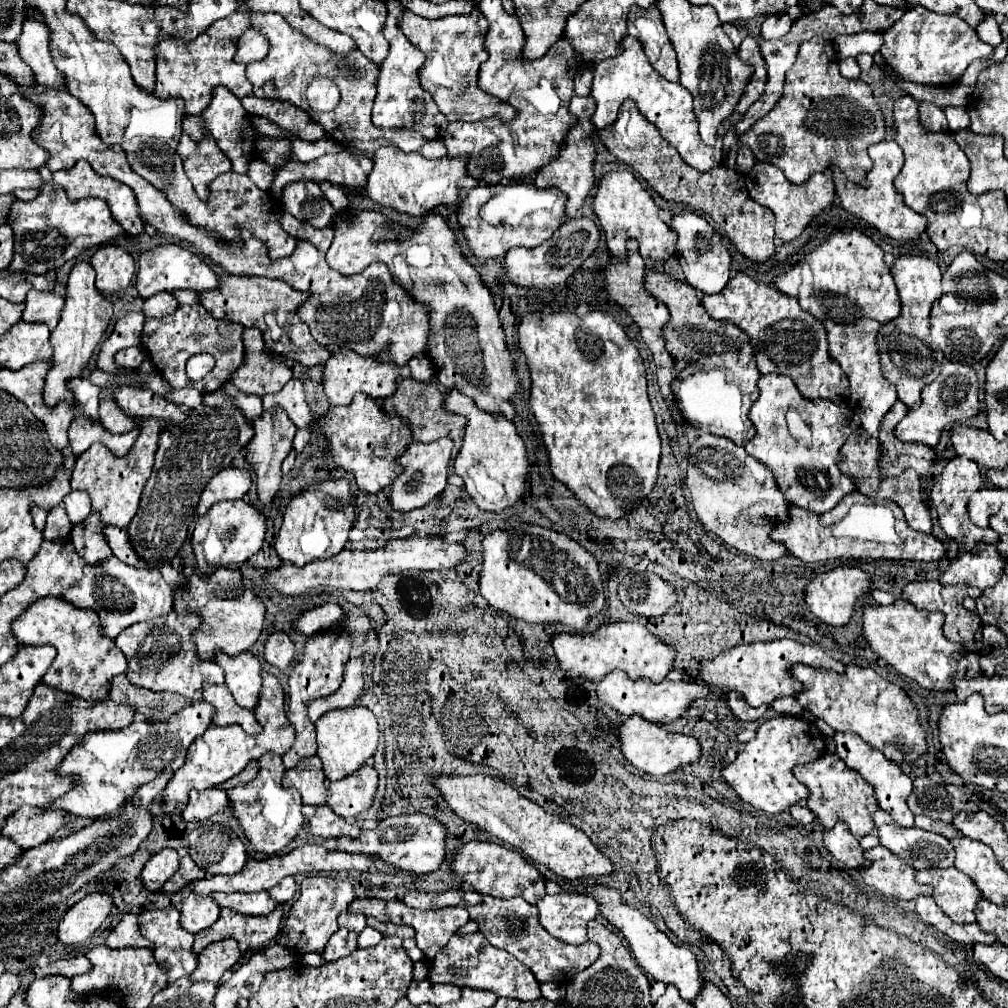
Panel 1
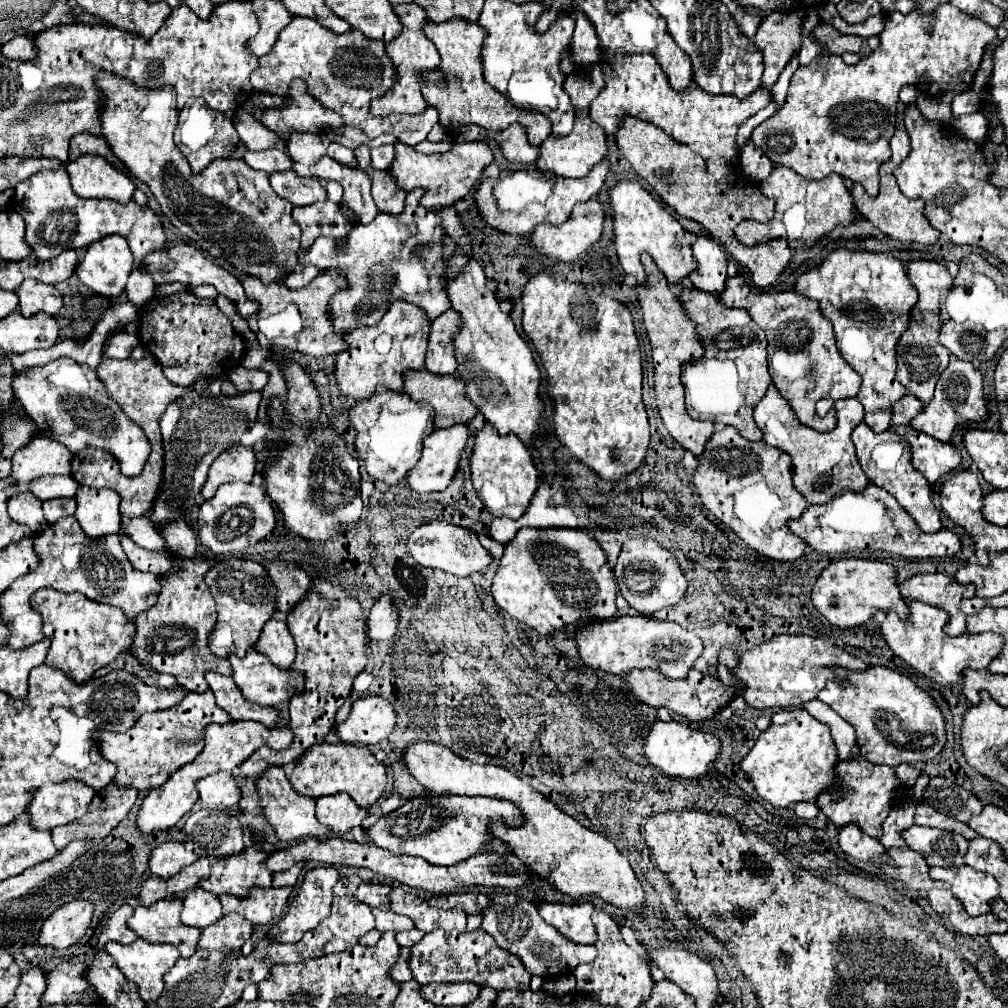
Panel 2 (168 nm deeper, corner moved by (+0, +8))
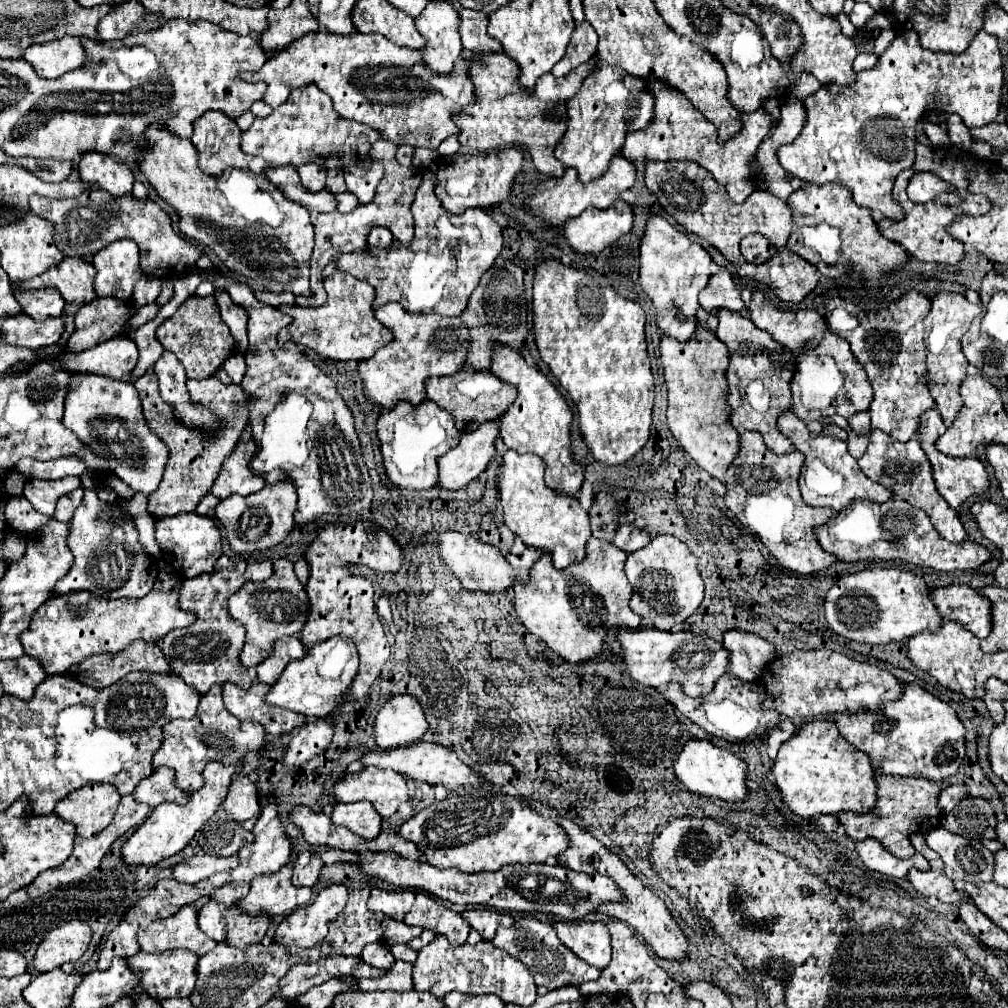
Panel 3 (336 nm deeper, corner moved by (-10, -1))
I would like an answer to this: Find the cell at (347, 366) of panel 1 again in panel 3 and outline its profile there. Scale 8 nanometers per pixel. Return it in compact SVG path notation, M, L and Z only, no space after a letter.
M397 304L379 306L375 310L375 318L395 334L395 340L375 352L373 358L359 362L359 374L365 384L365 394L371 402L383 408L393 408L401 400L417 406L427 398L427 378L449 376L465 366L469 330L461 318L445 318L439 314L409 314L403 306Z

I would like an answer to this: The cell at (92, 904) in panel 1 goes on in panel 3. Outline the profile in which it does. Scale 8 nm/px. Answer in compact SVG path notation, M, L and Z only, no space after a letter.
M71 920L59 928L47 932L39 944L33 960L33 968L43 974L61 968L65 962L75 962L87 950L91 940L91 928L81 920Z

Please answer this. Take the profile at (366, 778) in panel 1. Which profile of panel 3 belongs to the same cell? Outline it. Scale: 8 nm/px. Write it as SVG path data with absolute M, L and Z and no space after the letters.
M365 768L357 774L341 776L333 786L333 794L339 802L367 800L383 818L393 816L409 798L403 774L381 768Z

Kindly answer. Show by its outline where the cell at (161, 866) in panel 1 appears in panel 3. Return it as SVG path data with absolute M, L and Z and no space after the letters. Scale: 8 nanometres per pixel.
M233 854L229 858L219 858L219 856L193 856L189 860L183 860L181 864L177 864L173 868L173 878L177 882L187 882L187 884L195 884L203 878L209 878L215 872L221 870L233 870L239 864L239 856Z

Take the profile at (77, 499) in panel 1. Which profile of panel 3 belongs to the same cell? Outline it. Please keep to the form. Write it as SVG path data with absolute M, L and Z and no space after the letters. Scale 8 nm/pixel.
M61 478L57 482L25 482L23 496L33 504L33 508L37 512L51 518L57 498L79 486L81 486L79 478Z

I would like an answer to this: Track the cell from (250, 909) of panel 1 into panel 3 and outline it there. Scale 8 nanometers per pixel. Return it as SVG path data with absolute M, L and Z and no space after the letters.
M269 794L267 796L267 806L263 808L255 828L253 828L253 844L247 844L241 852L239 852L239 866L231 870L231 882L227 882L225 886L221 886L214 892L215 900L225 904L225 906L231 906L231 904L237 904L241 902L247 894L249 894L249 888L251 888L251 880L259 874L273 874L277 870L281 870L285 866L285 862L289 860L289 854L291 854L291 842L285 834L285 828L281 824L281 818L279 818L279 812L277 812L277 800L275 800L275 794Z

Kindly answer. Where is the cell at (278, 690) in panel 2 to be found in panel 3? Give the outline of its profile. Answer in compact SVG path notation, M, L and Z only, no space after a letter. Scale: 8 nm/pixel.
M345 636L327 638L311 646L311 652L307 652L301 660L293 660L285 668L277 684L273 684L271 692L265 696L265 702L287 710L295 710L305 716L325 718L341 710L343 696L349 692L357 676L357 670L359 670L359 654L353 640Z

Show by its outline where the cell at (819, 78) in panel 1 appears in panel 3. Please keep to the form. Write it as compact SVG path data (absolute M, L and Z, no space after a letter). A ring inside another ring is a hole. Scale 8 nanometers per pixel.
M901 30L889 44L889 48L879 56L879 62L875 68L859 72L857 80L851 86L837 86L827 84L819 92L811 94L805 100L807 108L807 124L801 136L793 144L781 146L777 152L781 166L801 178L803 182L811 184L843 184L853 192L853 198L859 206L877 210L889 220L903 220L905 212L903 208L893 200L891 190L893 182L899 172L907 170L915 162L915 124L919 118L929 110L939 112L955 112L963 118L963 122L969 128L985 126L997 120L999 106L1003 98L1003 62L997 48L997 38L991 38L985 30L977 34L977 38L969 44L969 48L961 54L937 54L923 50L919 44L919 38L913 30ZM829 110L837 110L837 120L845 118L845 122L837 122L835 126L827 126L827 118L831 116Z

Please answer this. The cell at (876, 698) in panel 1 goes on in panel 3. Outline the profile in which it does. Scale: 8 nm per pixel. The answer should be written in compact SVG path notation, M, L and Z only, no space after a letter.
M907 684L905 694L899 700L887 702L885 712L855 716L837 714L833 716L833 722L849 744L871 758L875 774L945 780L959 772L965 758L965 726L957 718L955 710L917 684Z

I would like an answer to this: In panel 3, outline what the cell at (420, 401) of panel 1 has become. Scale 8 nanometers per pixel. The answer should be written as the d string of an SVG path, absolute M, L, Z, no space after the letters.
M471 368L462 369L457 374L451 374L451 376L441 376L441 378L433 376L425 382L425 388L427 388L429 400L433 400L439 408L453 414L457 428L461 432L475 430L483 422L501 418L517 396L517 388L495 378L495 374L491 374L489 370L477 371Z

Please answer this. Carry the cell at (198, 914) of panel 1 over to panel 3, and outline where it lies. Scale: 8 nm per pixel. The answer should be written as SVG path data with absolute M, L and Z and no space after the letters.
M207 902L201 910L199 910L199 928L213 938L215 942L223 942L225 940L225 920L223 920L223 904L219 902Z

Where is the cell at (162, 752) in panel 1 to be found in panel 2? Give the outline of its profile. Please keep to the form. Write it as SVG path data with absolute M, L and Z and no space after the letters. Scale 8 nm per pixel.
M211 691L187 693L175 707L145 713L127 733L113 733L99 729L97 751L105 761L117 767L113 785L135 787L139 791L161 787L181 765L193 761L203 749L203 725L231 721L223 709L217 707Z

